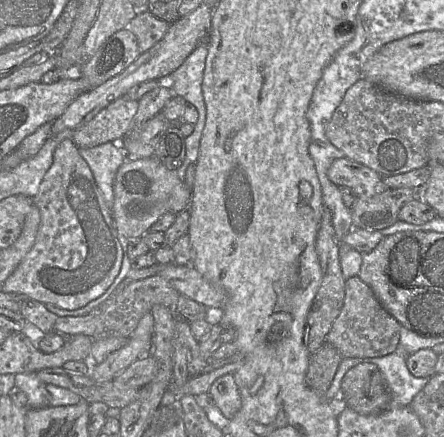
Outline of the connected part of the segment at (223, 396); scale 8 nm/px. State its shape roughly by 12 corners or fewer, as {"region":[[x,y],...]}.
{"region":[[232,373],[217,378],[209,395],[228,420],[241,408]]}

